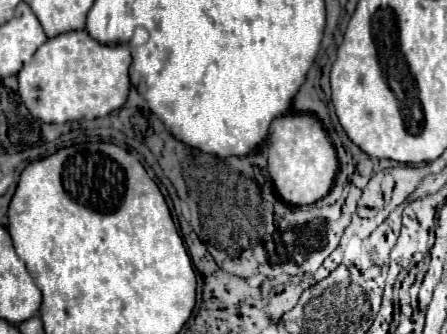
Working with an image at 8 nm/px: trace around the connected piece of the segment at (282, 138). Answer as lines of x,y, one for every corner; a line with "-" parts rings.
284,114
276,118
268,134
268,172
280,198
292,206
308,206
324,198
339,170
334,146
320,120
310,114

